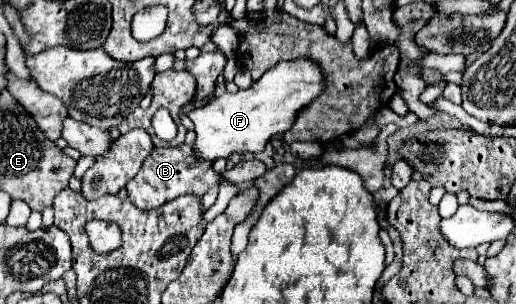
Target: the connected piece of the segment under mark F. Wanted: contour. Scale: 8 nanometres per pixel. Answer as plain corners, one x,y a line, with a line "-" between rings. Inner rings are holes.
301,58
293,62
279,62
273,70
265,72
265,76
249,90
215,96
209,104
187,114
197,134
193,156
197,160
217,160
228,159
235,152
263,152
265,144
273,136
283,134
293,126
297,112
313,98
317,98
317,94
321,94
321,86
321,68
313,66
313,62
309,62
307,58

